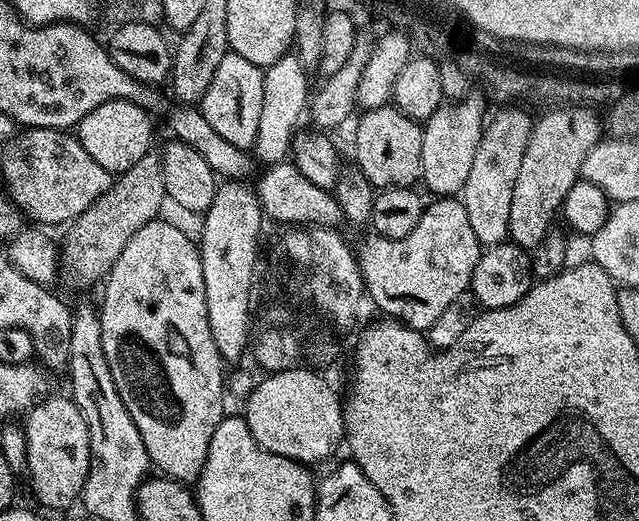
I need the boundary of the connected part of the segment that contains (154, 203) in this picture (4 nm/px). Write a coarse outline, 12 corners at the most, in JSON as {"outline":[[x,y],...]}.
{"outline":[[161,158],[133,168],[70,223],[62,281],[106,279],[167,200]]}

